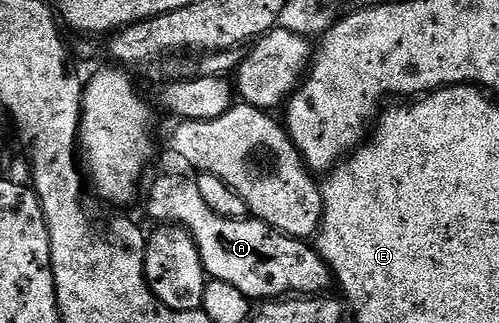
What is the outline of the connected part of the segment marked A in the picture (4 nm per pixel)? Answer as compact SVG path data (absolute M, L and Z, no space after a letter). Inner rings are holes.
M164 175L161 179L156 179L152 183L152 188L148 191L148 215L152 219L157 219L155 222L160 225L175 225L182 227L184 230L192 234L192 240L198 245L198 253L202 257L202 265L204 273L209 279L217 279L218 281L226 281L230 285L234 285L241 293L246 293L246 297L253 301L271 301L281 297L288 297L295 293L297 296L318 295L327 292L333 286L334 280L332 271L326 265L326 261L320 254L317 253L315 246L309 245L305 240L295 239L289 235L284 235L280 231L275 231L270 225L266 225L262 221L254 218L247 219L227 219L218 213L214 213L214 209L210 209L210 205L206 205L206 201L202 201L202 193L198 193L198 185L195 178L187 179L184 175Z

